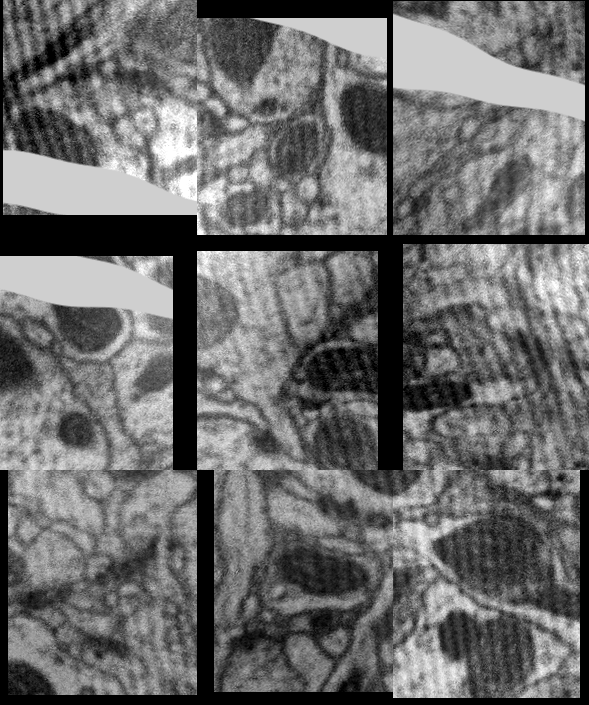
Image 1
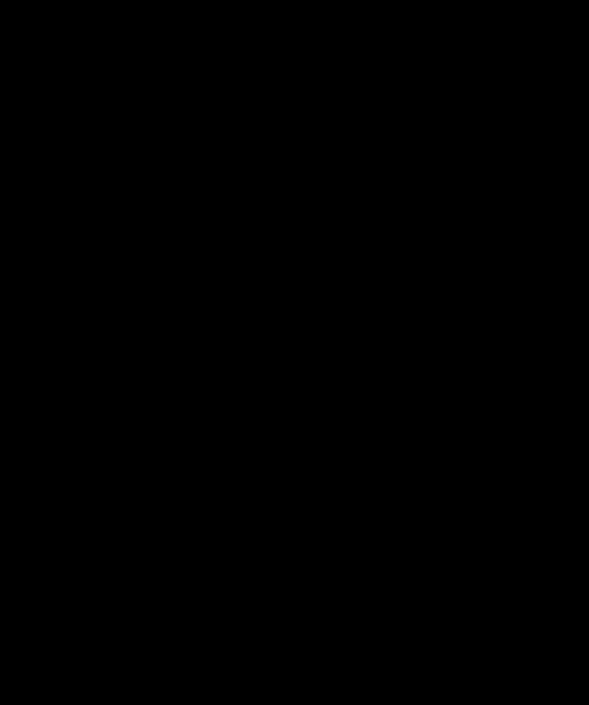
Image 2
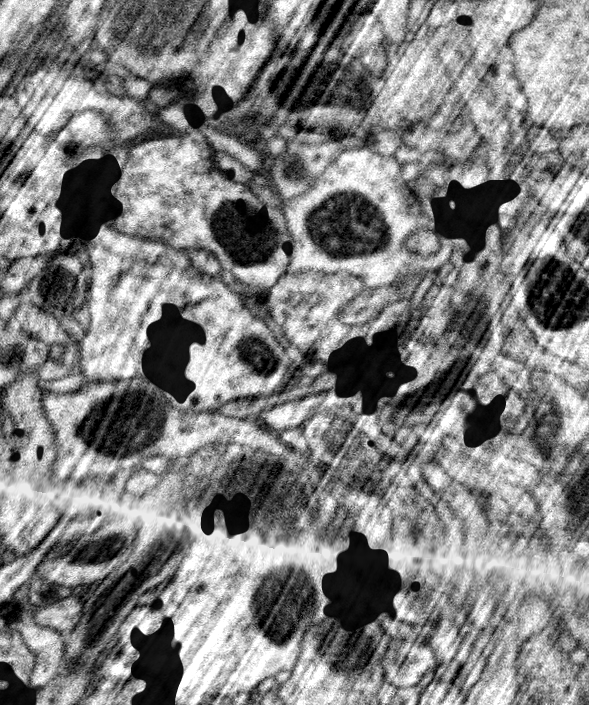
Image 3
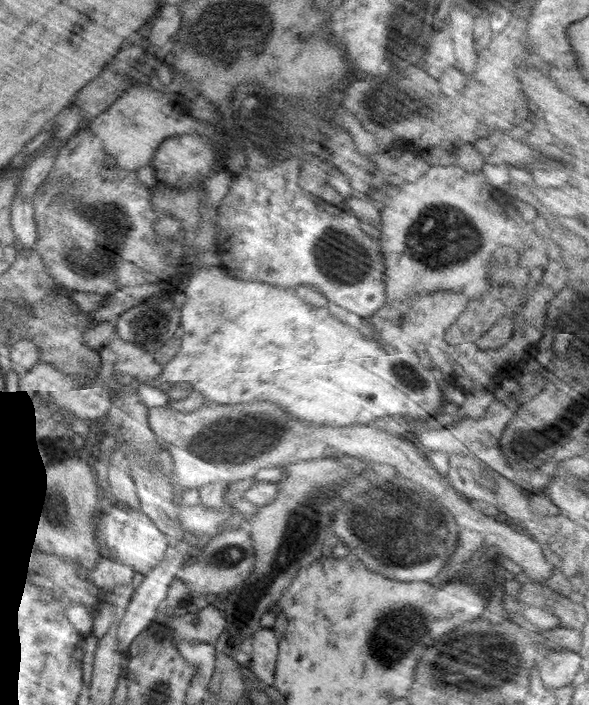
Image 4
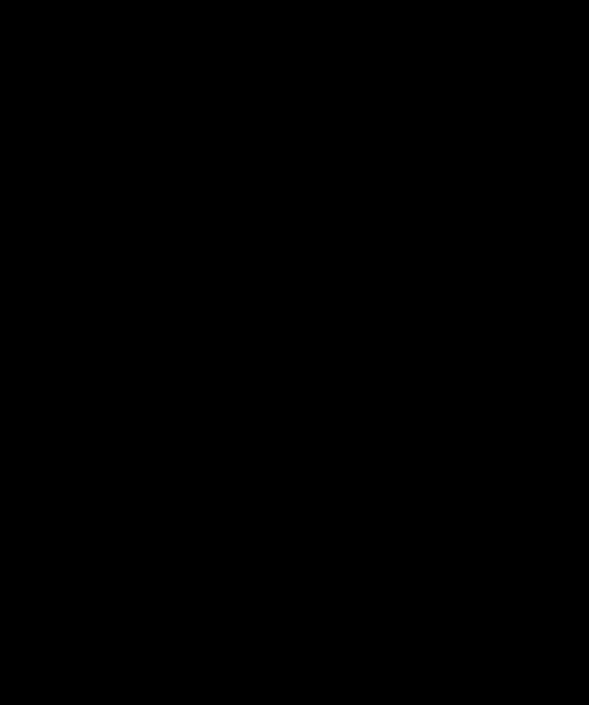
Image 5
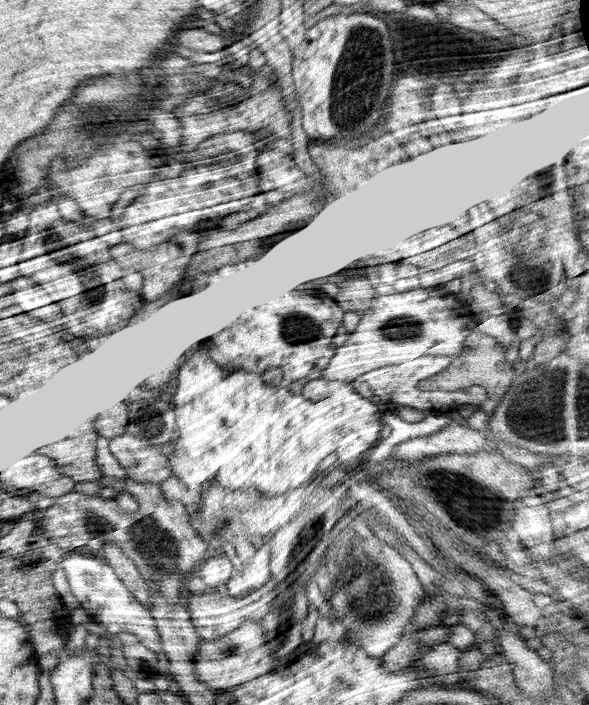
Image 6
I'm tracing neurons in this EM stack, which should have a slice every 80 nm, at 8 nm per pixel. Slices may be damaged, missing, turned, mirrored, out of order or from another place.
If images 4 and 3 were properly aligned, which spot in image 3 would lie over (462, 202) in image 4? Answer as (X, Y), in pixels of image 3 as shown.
(370, 193)

